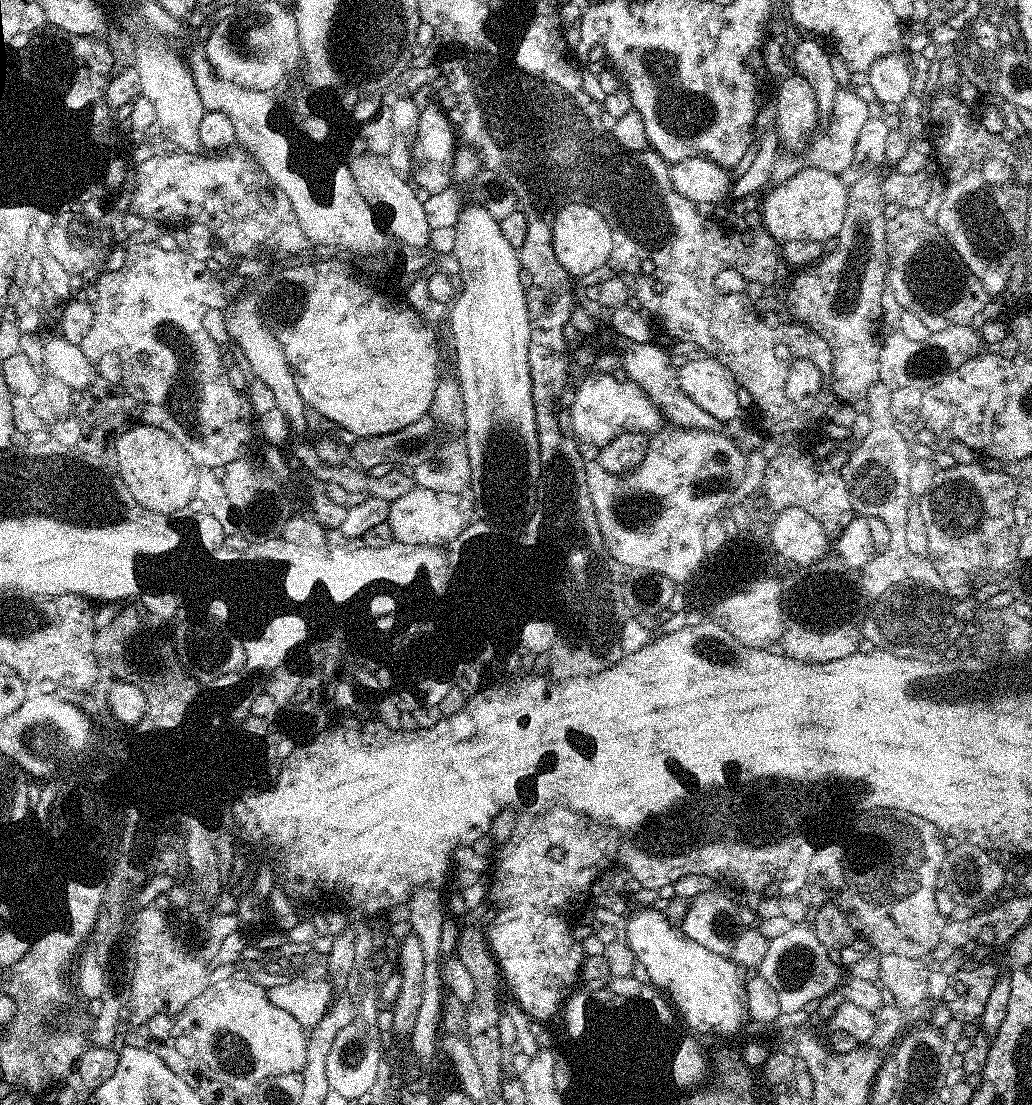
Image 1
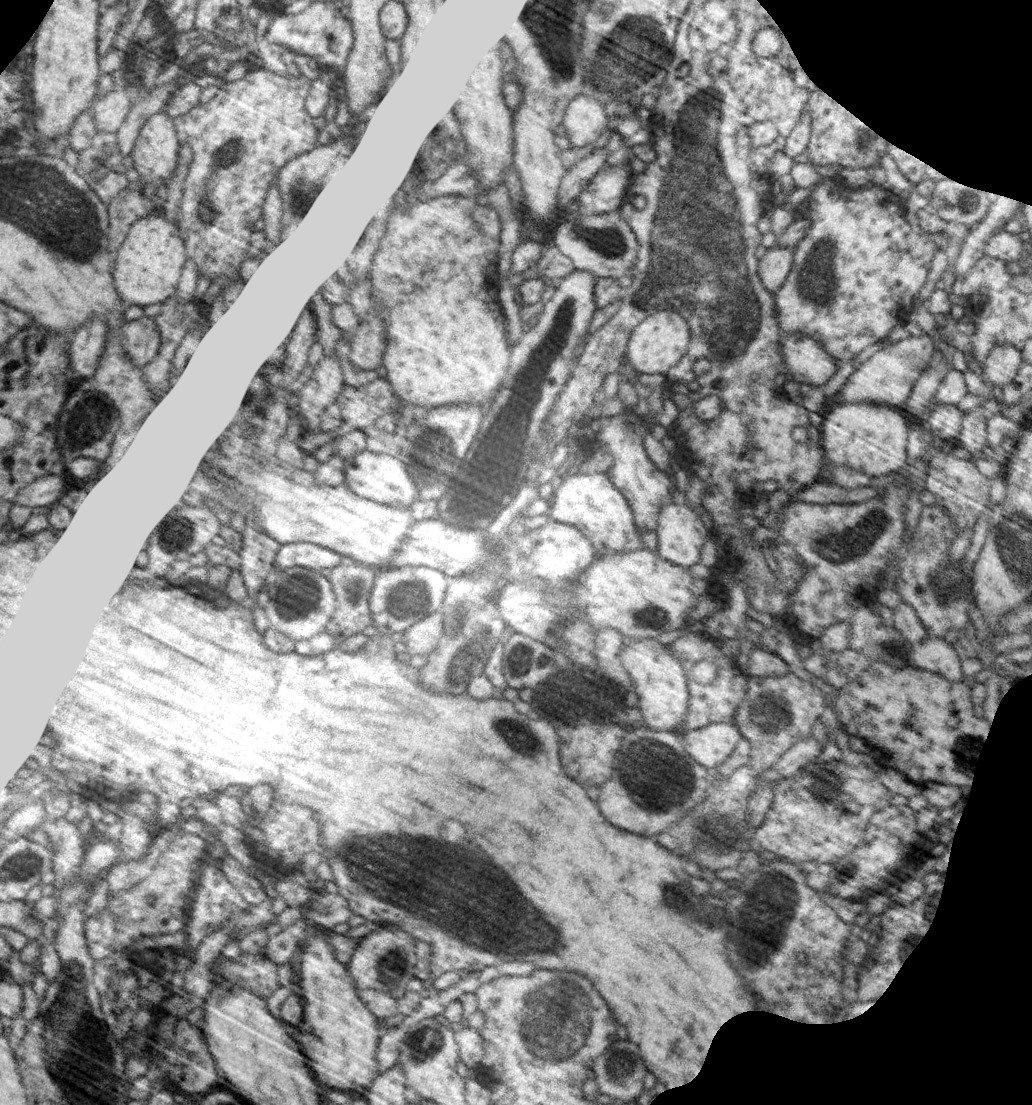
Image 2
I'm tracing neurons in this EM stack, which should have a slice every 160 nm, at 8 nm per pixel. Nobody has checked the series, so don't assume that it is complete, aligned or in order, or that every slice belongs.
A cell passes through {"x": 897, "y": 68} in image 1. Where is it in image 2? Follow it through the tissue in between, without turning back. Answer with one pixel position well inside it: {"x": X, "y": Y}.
{"x": 1003, "y": 364}

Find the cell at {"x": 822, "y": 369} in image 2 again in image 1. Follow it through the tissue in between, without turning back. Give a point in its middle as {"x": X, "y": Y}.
{"x": 700, "y": 181}

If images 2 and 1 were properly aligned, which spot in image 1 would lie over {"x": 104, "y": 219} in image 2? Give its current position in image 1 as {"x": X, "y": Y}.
{"x": 91, "y": 463}

